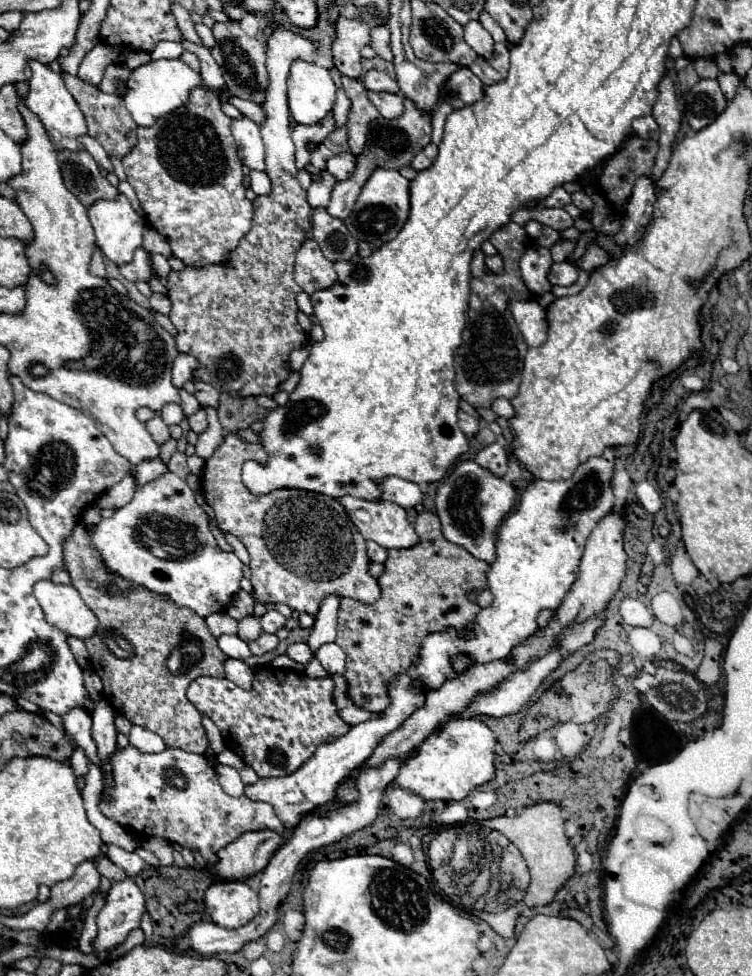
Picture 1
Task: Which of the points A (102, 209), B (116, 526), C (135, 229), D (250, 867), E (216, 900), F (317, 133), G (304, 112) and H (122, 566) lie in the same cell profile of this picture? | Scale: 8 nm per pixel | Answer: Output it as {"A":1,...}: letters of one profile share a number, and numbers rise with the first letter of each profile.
{"A":1,"B":2,"C":1,"D":3,"E":4,"F":5,"G":6,"H":2}

